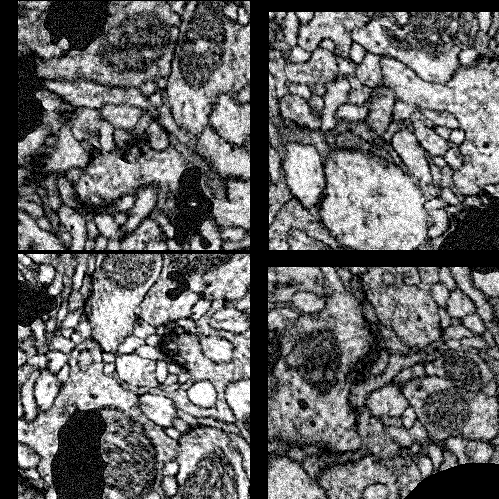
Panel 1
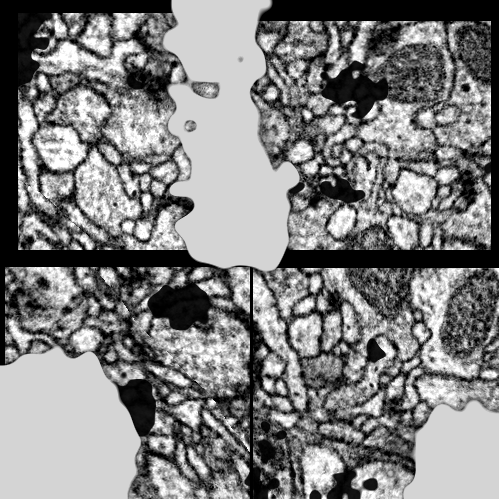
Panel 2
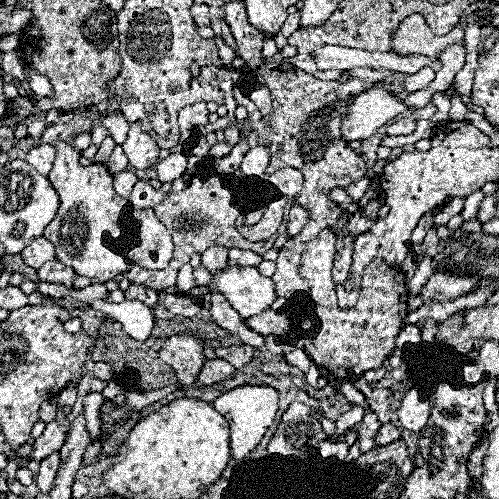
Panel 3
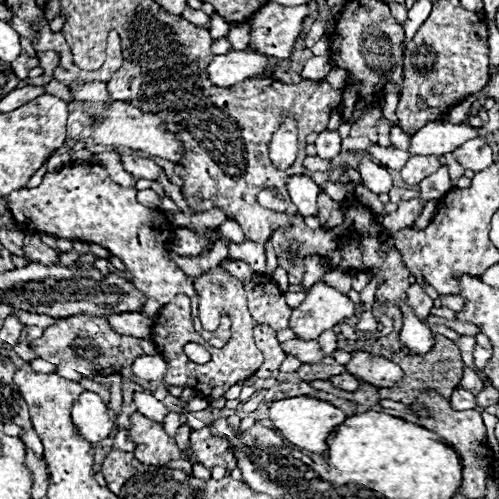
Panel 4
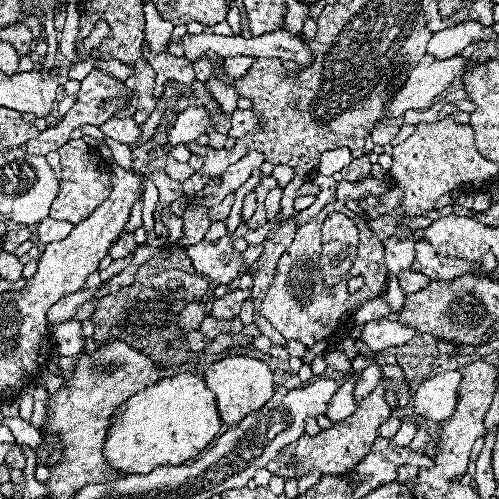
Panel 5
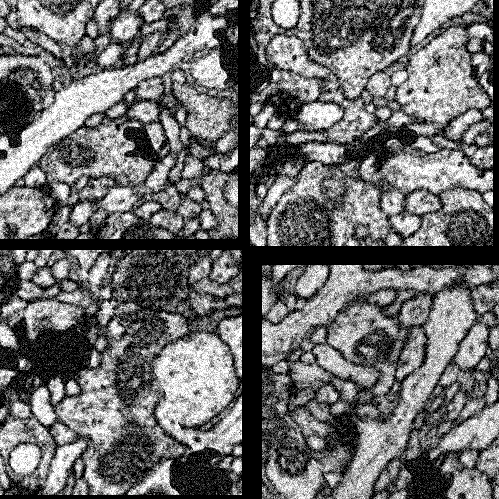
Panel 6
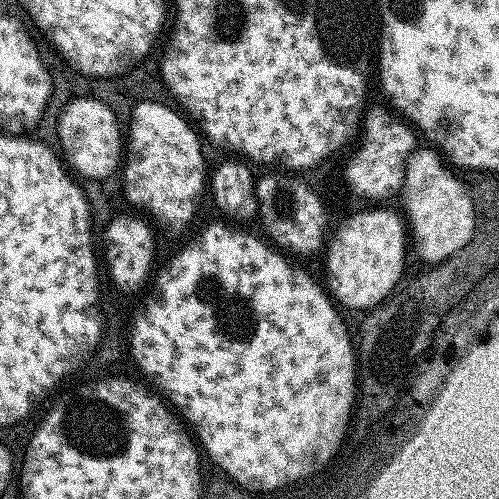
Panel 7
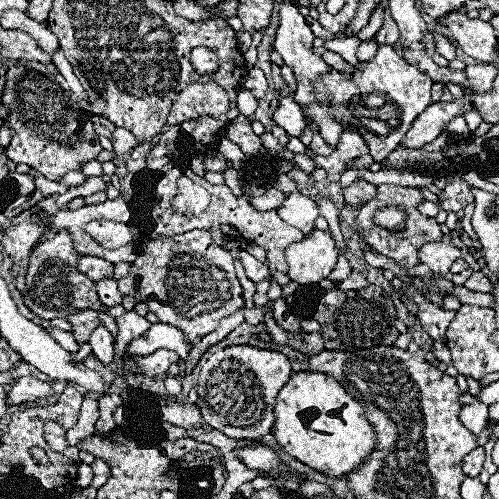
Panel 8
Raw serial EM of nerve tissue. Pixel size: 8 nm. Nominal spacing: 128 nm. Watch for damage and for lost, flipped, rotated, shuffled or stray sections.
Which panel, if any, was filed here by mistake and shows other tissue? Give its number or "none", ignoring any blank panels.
7

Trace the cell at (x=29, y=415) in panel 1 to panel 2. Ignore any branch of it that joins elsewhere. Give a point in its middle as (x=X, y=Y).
(x=309, y=169)

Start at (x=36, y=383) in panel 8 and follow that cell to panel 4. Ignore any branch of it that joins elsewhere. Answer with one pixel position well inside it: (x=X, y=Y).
(x=90, y=416)

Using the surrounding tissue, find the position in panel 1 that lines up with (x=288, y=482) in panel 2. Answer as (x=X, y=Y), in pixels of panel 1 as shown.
(x=492, y=406)

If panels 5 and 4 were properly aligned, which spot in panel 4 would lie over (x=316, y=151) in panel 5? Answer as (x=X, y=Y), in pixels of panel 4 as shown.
(x=234, y=186)

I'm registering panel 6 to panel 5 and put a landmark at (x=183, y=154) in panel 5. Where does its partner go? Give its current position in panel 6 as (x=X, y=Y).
(x=446, y=395)

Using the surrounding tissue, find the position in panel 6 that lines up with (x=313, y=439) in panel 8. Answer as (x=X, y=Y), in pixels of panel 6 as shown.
(x=206, y=386)

